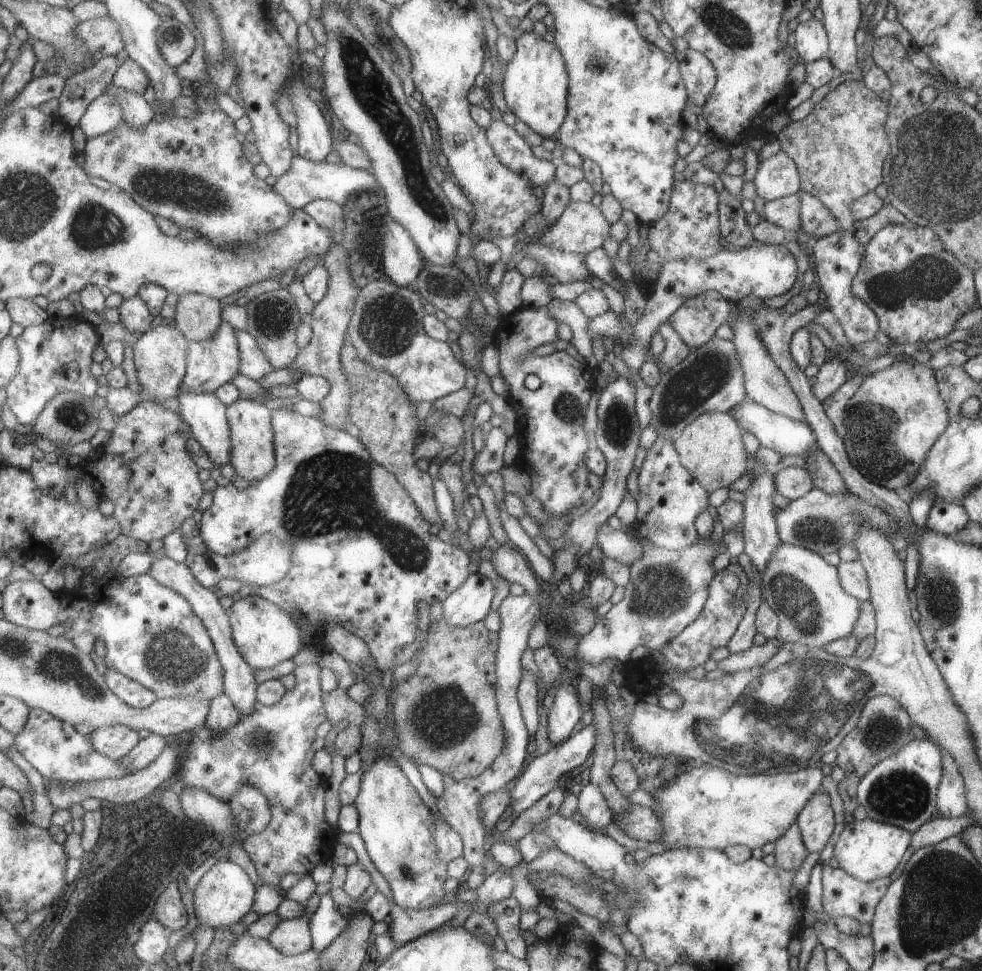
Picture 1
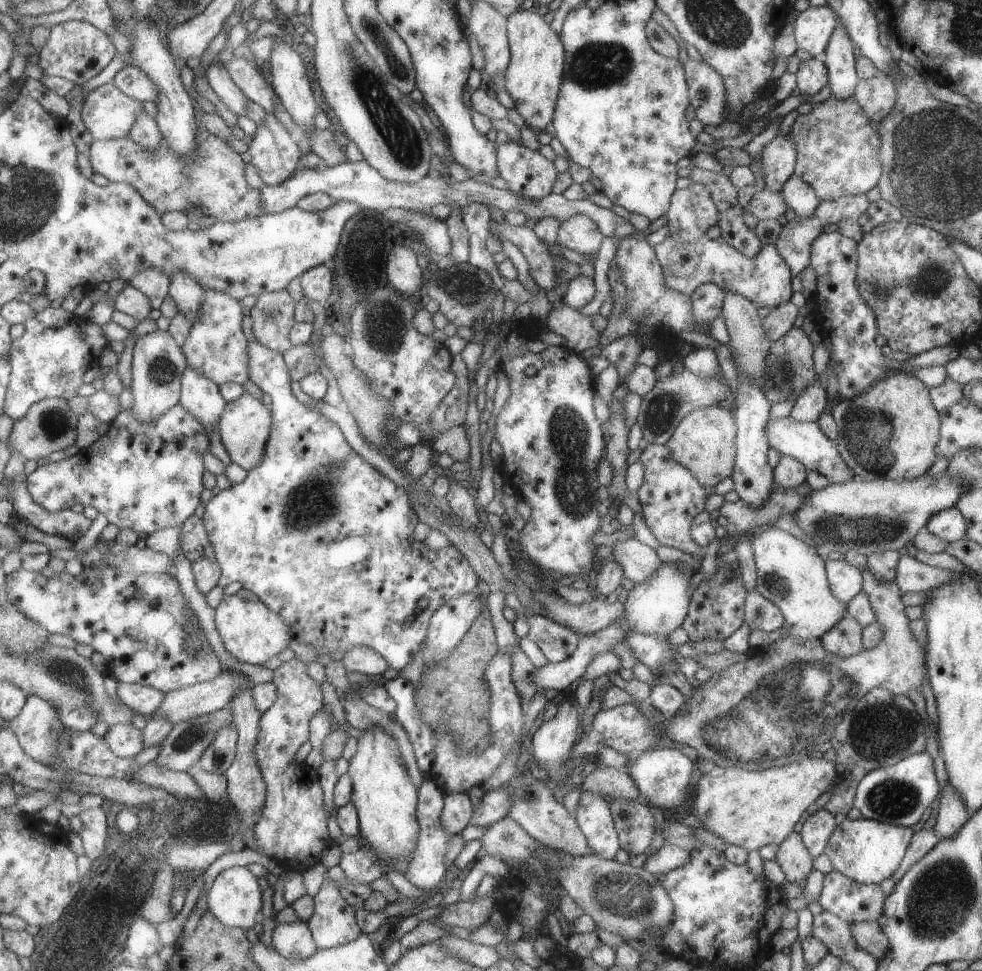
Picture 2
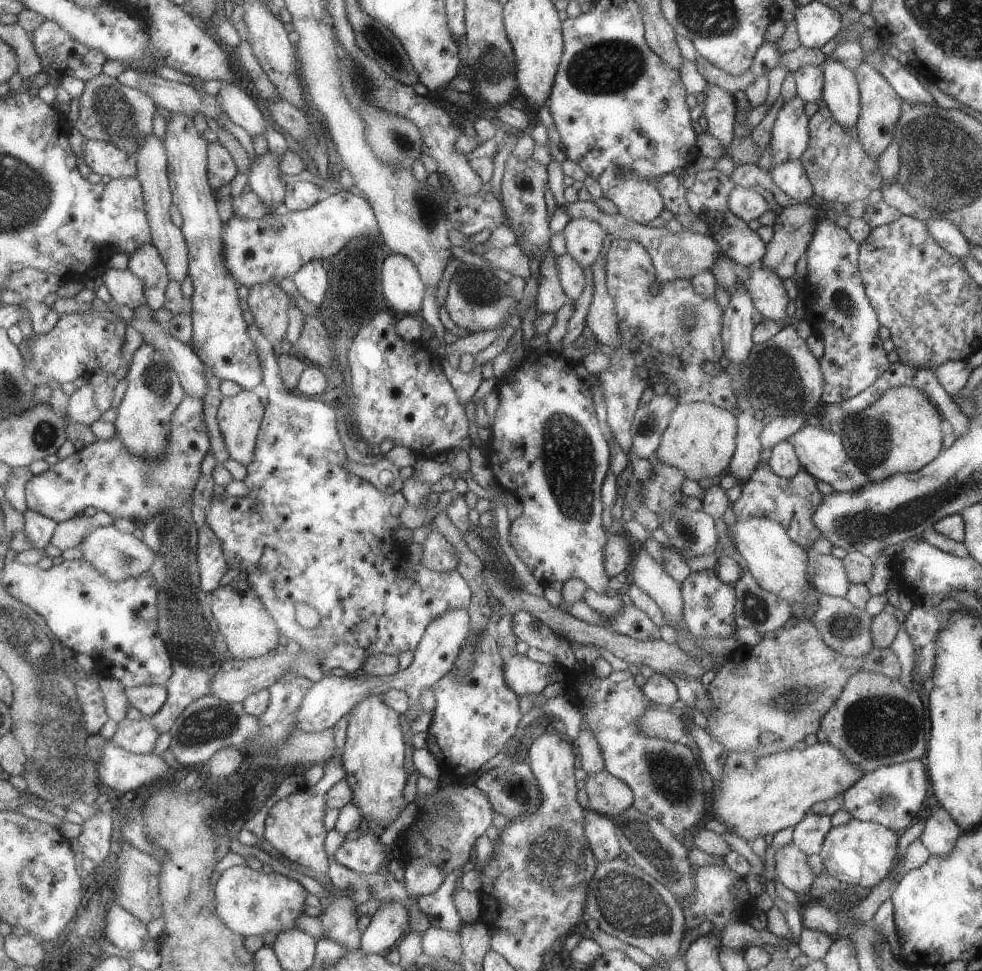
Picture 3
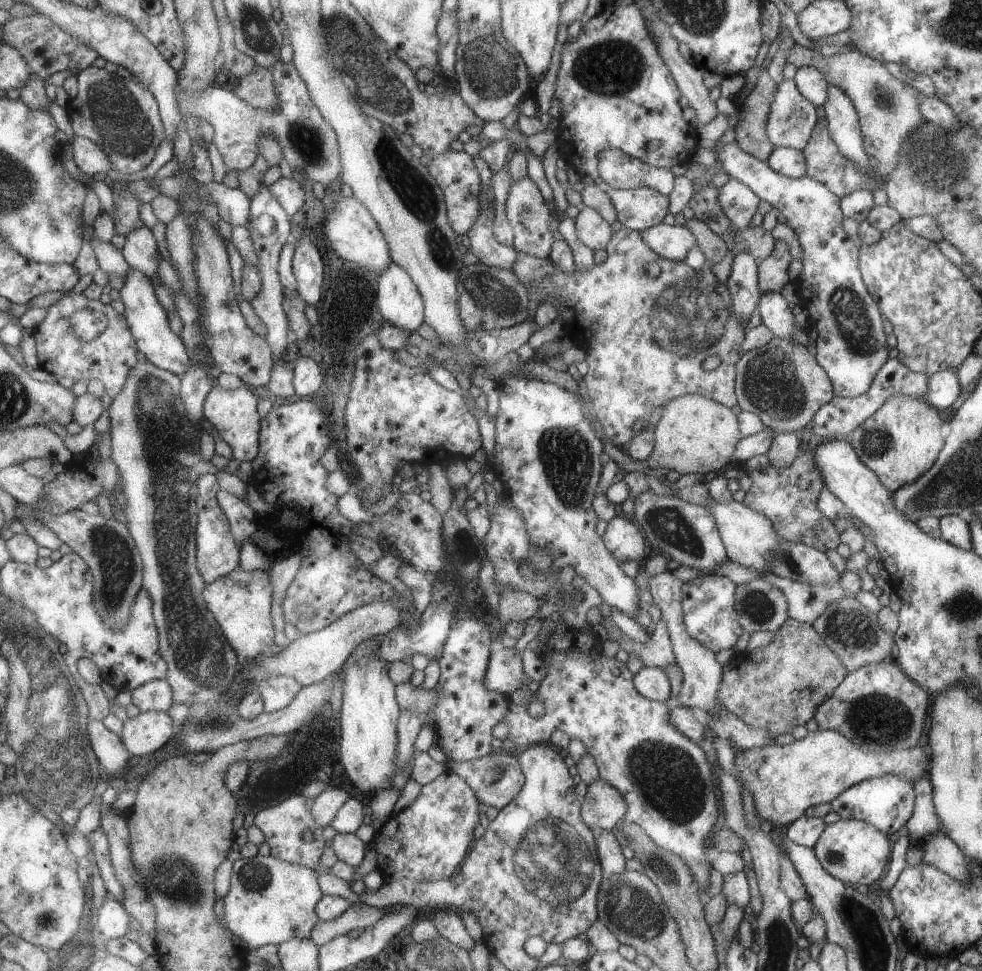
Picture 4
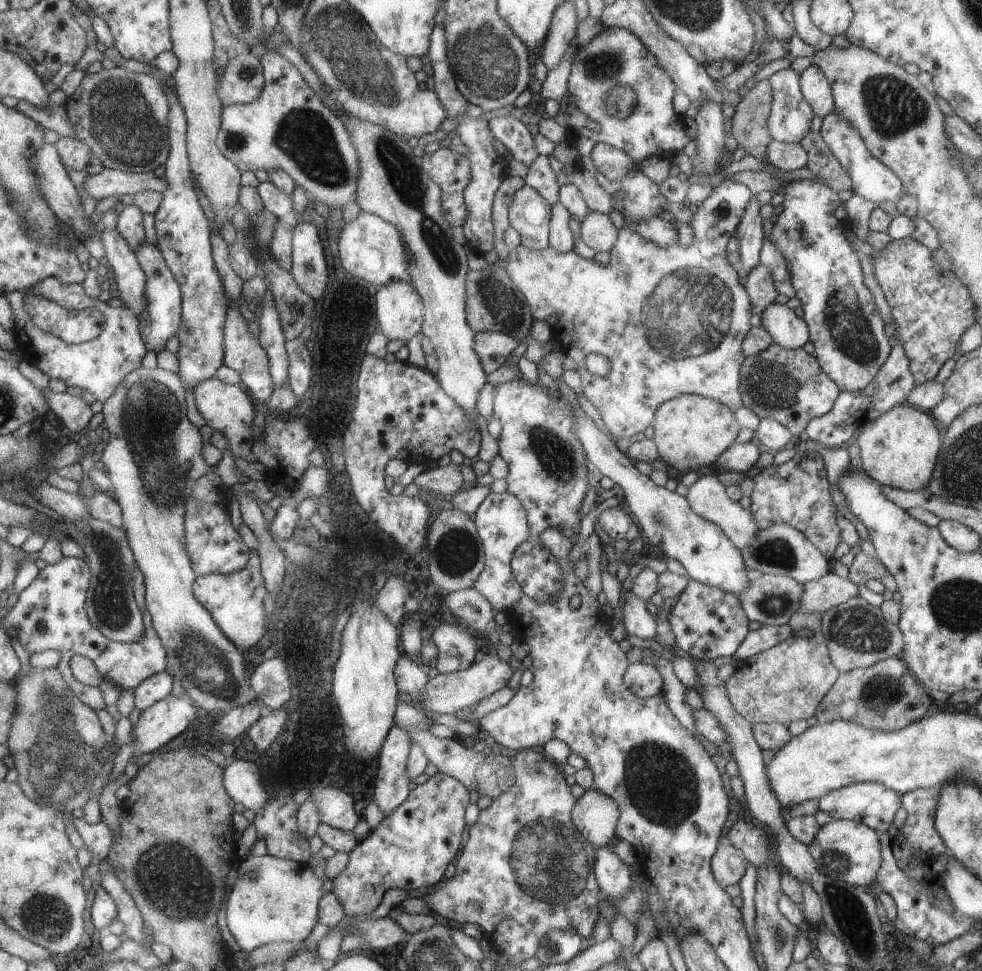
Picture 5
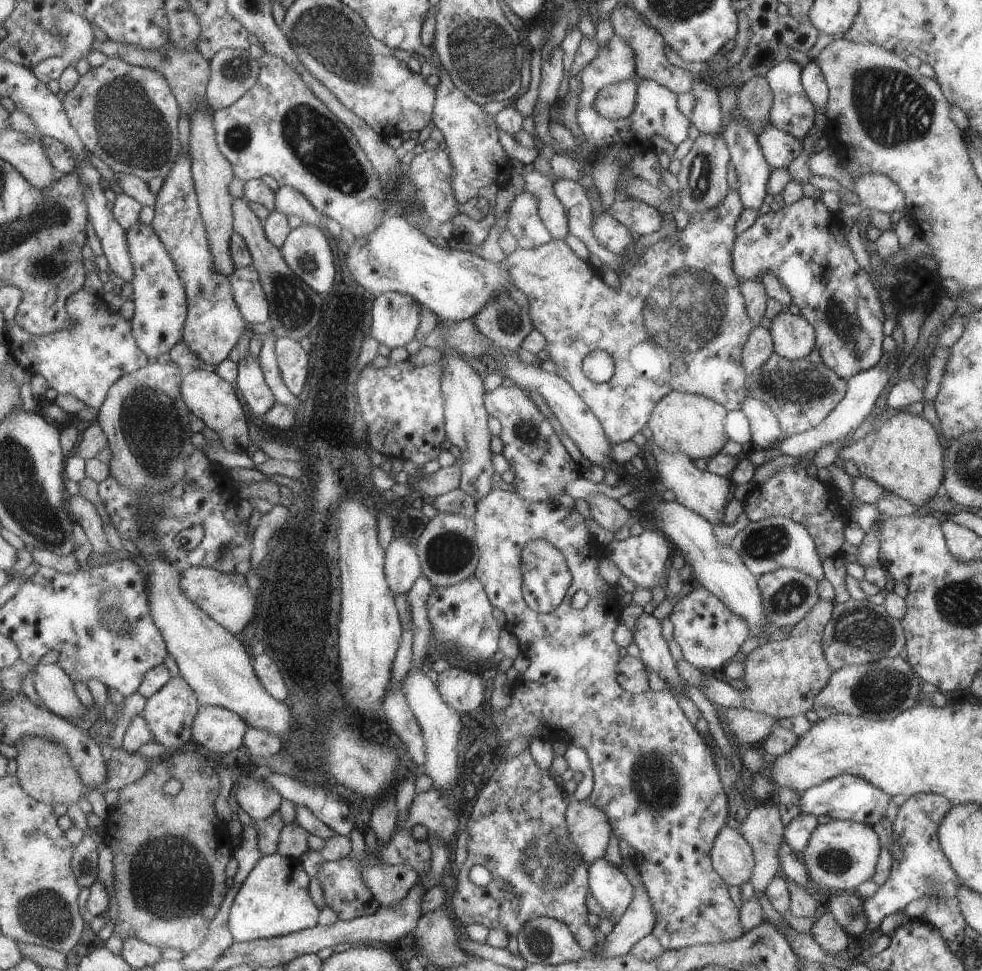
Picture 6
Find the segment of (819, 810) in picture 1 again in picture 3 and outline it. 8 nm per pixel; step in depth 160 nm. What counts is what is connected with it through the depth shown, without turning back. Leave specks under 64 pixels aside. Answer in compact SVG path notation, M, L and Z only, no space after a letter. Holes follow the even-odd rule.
M807 812L805 818L793 827L792 843L806 855L818 855L831 828L829 819L829 815Z

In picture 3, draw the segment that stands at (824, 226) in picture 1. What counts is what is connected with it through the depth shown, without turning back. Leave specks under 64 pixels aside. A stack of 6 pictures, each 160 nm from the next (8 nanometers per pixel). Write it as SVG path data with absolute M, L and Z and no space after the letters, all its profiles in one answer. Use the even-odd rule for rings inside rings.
M798 160L773 163L768 172L771 181L787 195L791 202L803 203L814 196L811 184Z

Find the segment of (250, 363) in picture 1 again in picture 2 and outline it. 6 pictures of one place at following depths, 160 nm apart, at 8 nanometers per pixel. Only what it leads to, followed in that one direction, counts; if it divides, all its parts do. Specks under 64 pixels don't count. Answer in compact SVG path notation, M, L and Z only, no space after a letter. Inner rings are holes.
M253 341L249 343L249 356L251 356L251 381L272 398L272 432L267 448L265 448L263 464L249 470L243 483L232 485L227 491L215 492L215 496L206 505L202 518L209 532L209 539L215 546L215 555L222 567L220 586L225 588L233 582L239 582L242 589L251 590L259 596L273 612L277 612L287 622L289 634L295 638L296 642L312 647L315 653L314 662L323 667L329 662L341 662L343 652L347 652L353 646L363 645L377 652L387 662L388 668L399 671L410 663L419 651L419 644L426 636L429 618L447 600L473 592L478 582L477 576L473 573L469 562L454 547L431 550L425 546L424 542L412 540L413 528L417 526L418 519L411 509L407 492L383 476L379 470L375 470L371 464L367 464L352 448L349 448L348 442L343 438L344 434L341 433L340 428L337 428L335 422L325 418L321 412L301 404L293 396L290 390L289 366L285 362L283 353L267 348L261 342Z

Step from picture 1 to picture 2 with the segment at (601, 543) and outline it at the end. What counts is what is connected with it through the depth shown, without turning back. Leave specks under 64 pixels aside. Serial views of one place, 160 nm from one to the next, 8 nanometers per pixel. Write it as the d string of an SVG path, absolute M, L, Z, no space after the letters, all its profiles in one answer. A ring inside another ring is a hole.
M625 540L625 542L611 545L613 561L621 566L624 577L634 584L643 582L661 566L655 550L637 540Z

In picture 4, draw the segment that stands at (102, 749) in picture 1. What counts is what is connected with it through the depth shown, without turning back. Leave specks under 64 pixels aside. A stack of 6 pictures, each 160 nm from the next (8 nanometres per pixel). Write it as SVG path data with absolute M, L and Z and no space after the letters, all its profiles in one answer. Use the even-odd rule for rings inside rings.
M163 711L141 712L136 717L129 717L124 721L124 729L120 734L133 756L153 754L175 736L173 718Z

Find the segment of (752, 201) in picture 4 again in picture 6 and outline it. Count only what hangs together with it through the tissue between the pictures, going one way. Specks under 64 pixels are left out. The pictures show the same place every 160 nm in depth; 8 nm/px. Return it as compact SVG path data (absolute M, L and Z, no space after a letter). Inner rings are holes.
M729 189L719 206L688 216L687 225L673 240L660 240L633 256L635 237L625 250L617 290L609 288L601 274L589 262L581 260L564 240L552 239L533 249L518 247L502 260L512 285L527 297L532 329L543 334L543 350L555 365L555 374L565 380L593 412L609 443L629 441L640 432L649 421L655 402L671 390L705 396L725 411L738 410L741 406L747 395L741 350L753 325L745 311L741 283L732 270L730 251L735 224L743 210L739 194ZM595 350L607 352L614 362L613 376L605 383L593 383L582 372L583 358Z

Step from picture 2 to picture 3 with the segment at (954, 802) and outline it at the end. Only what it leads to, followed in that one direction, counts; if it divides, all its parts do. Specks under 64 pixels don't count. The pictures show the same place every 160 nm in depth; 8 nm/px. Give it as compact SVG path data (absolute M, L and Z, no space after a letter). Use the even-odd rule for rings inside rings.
M935 805L926 816L925 826L918 839L931 855L947 856L961 833L951 815L941 805Z

